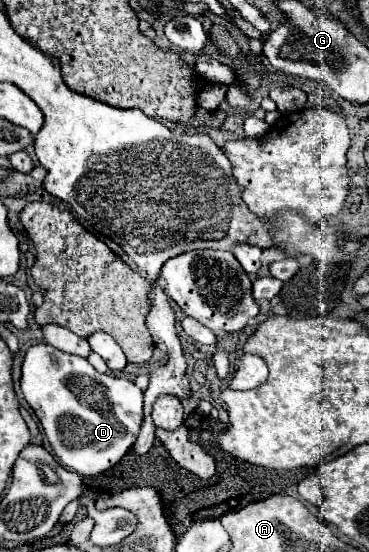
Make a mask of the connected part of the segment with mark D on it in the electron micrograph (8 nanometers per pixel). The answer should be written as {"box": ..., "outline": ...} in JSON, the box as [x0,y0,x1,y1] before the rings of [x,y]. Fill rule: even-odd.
{"box":[20,344,144,476],"outline":[[[34,344],[22,362],[20,390],[36,412],[62,466],[80,476],[106,472],[136,440],[144,392],[126,378],[96,372],[86,358],[60,352],[50,344]]]}

